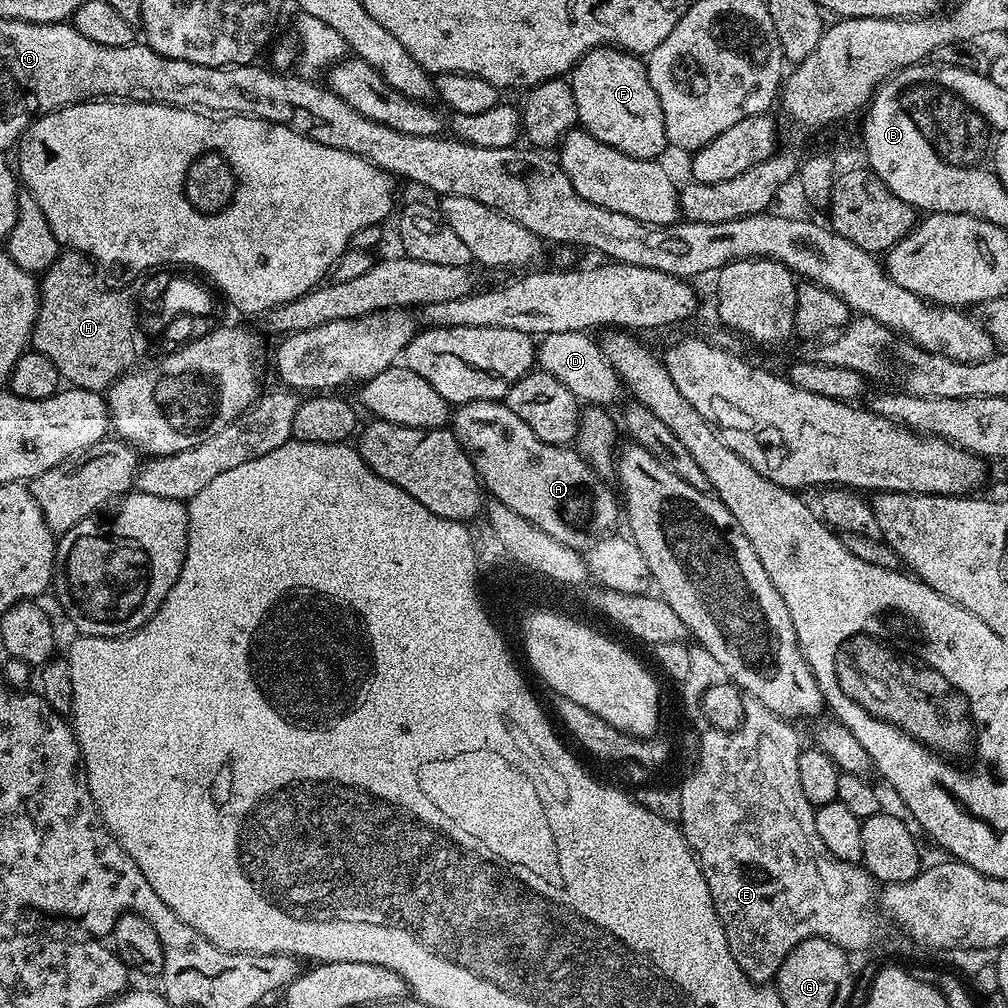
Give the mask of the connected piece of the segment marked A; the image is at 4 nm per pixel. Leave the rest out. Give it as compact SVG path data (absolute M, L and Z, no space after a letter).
M475 400L474 402L461 404L451 413L450 427L453 434L458 438L458 442L464 447L464 451L468 453L468 456L472 460L472 465L476 468L476 475L480 477L480 483L486 489L487 495L491 497L491 499L510 506L510 510L514 510L514 514L522 514L522 518L526 518L526 522L538 526L538 530L546 530L546 534L550 534L550 538L558 538L558 542L580 550L591 544L594 538L599 538L611 533L613 529L615 529L612 527L615 526L616 519L618 519L619 516L621 519L622 508L618 503L617 495L614 492L612 494L611 490L600 481L603 480L601 473L595 472L591 466L584 461L583 456L580 455L575 447L542 442L542 438L538 438L538 434L534 434L534 430L530 430L530 426L526 426L526 422L522 422L522 418L518 418L518 414L514 414L514 410L510 410L507 403L499 400Z

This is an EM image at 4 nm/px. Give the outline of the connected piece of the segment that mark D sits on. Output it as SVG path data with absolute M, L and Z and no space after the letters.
M588 332L546 334L539 341L535 363L539 371L549 372L551 376L558 378L562 386L576 395L577 401L590 406L612 406L620 392L622 394L622 383L599 343L595 339L592 341L590 337Z

